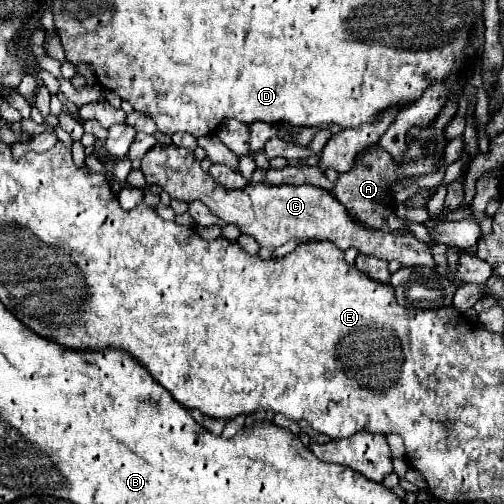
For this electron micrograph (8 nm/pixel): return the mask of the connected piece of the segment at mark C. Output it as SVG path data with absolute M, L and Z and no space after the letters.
M157 144L153 150L149 150L143 160L141 160L141 170L145 174L147 186L157 184L163 190L169 192L171 198L177 200L185 200L185 202L193 202L193 200L201 200L205 202L211 212L215 212L221 220L225 220L227 224L239 224L243 234L253 236L261 246L269 246L269 248L277 248L281 244L285 244L291 238L301 238L301 240L331 240L337 248L341 250L349 250L349 248L357 248L361 254L367 256L377 256L383 260L399 260L403 266L429 266L433 268L433 256L431 256L431 248L427 244L423 244L421 240L417 240L413 234L407 236L397 236L393 232L383 232L383 230L375 230L375 228L365 228L355 224L349 216L347 210L325 190L317 188L317 186L271 186L267 182L259 182L259 184L247 184L241 190L227 190L223 186L219 186L211 174L203 172L199 166L199 160L195 160L193 152L187 148L177 148L177 146L167 146L167 144Z

